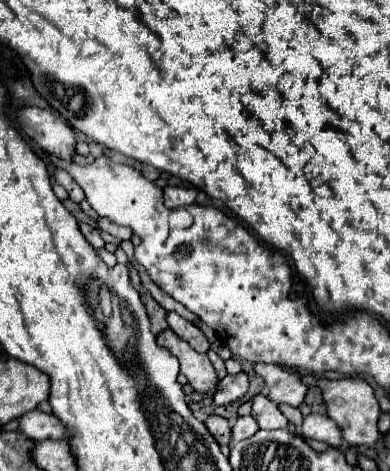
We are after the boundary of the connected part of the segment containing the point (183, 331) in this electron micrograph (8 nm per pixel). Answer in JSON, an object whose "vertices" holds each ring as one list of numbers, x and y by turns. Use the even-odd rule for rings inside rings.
{"vertices":[[168,311,166,313,166,321,168,321,168,327,182,339,186,339,190,343,192,349,196,349,198,353,206,353,210,349,210,343,206,339,206,335,196,327,192,325,190,321,186,321,184,317,180,317,178,313,174,311]]}

